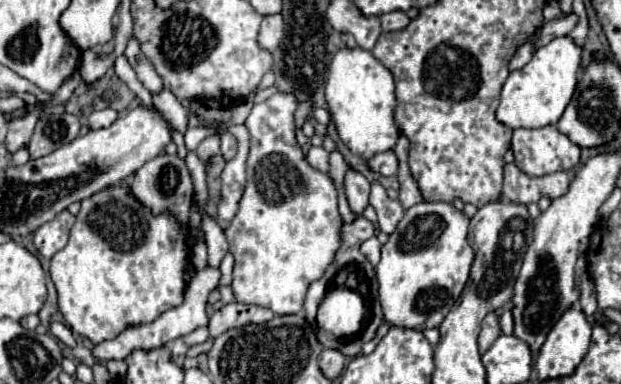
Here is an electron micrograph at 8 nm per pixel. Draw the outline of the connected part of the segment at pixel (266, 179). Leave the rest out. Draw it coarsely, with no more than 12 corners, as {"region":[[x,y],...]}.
{"region":[[294,93],[252,107],[226,237],[240,303],[300,313],[342,243]]}

